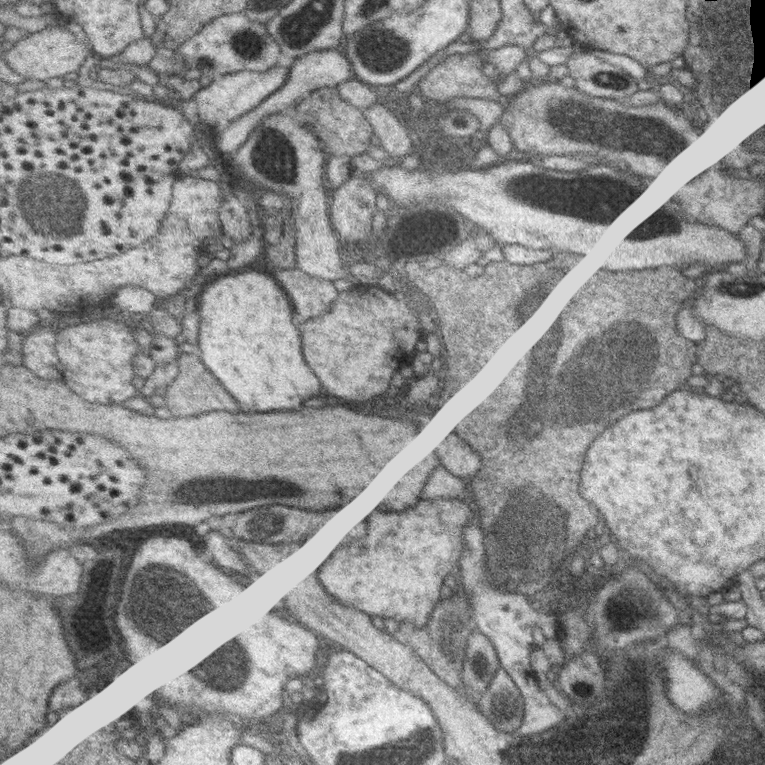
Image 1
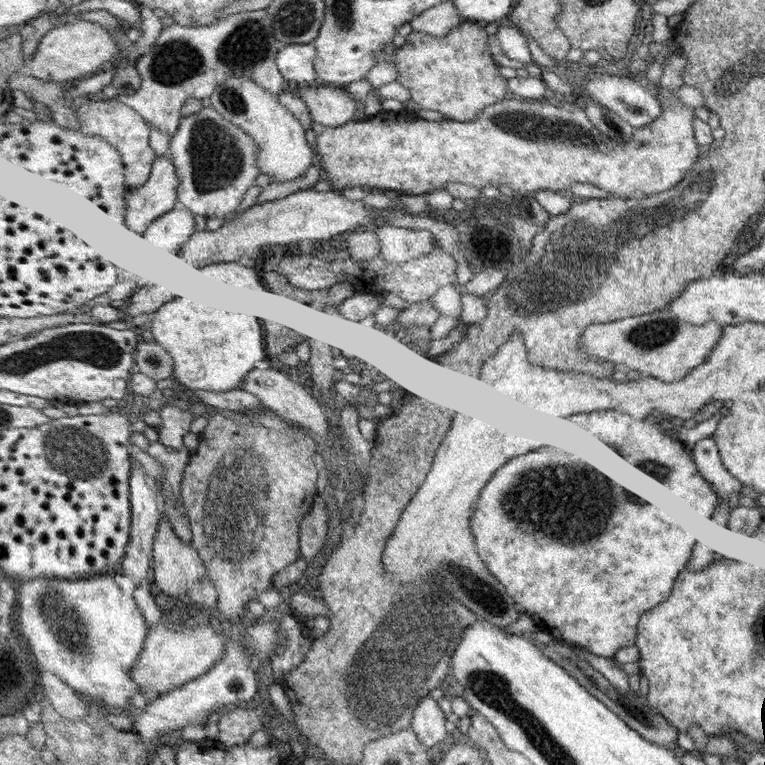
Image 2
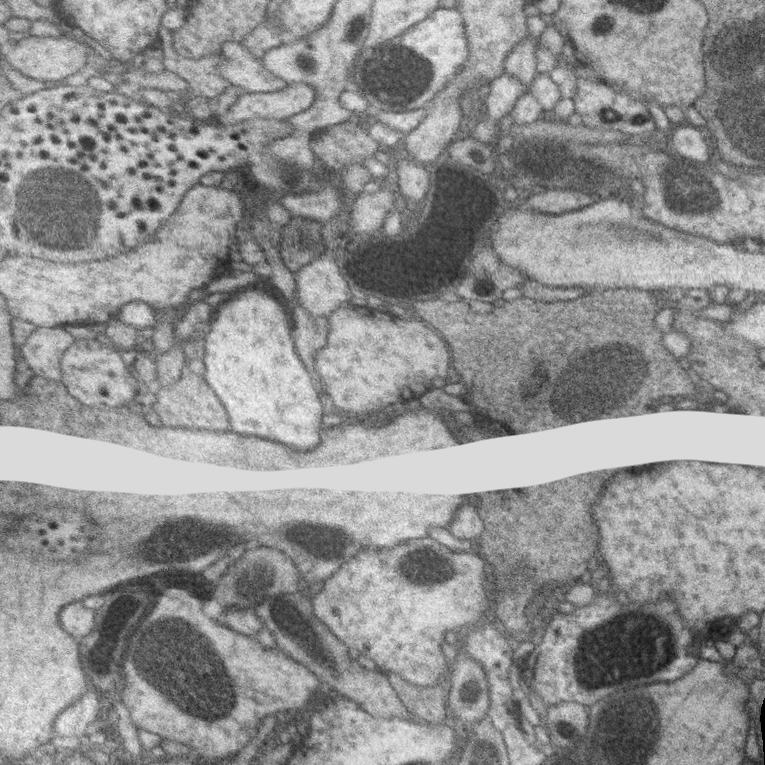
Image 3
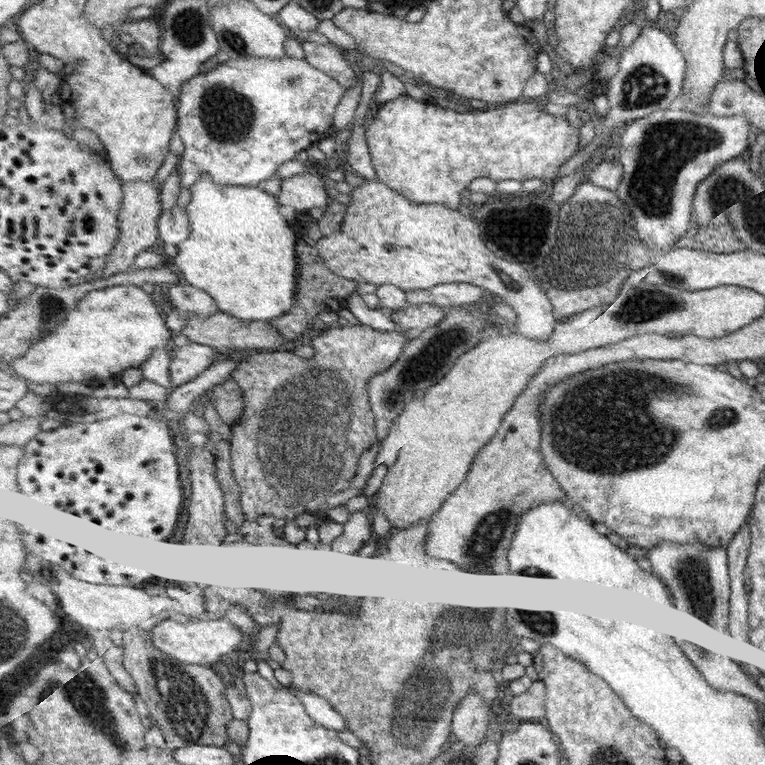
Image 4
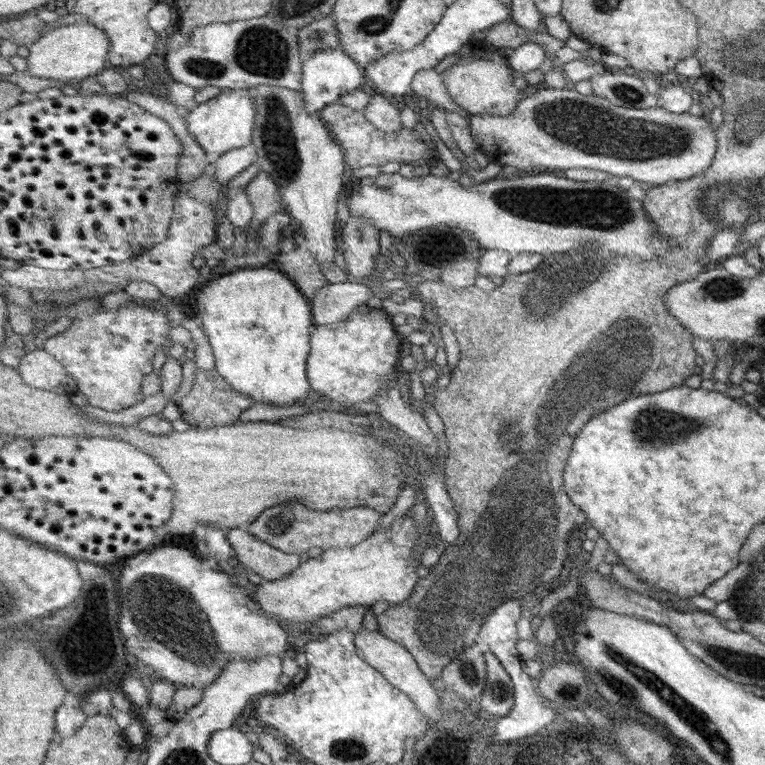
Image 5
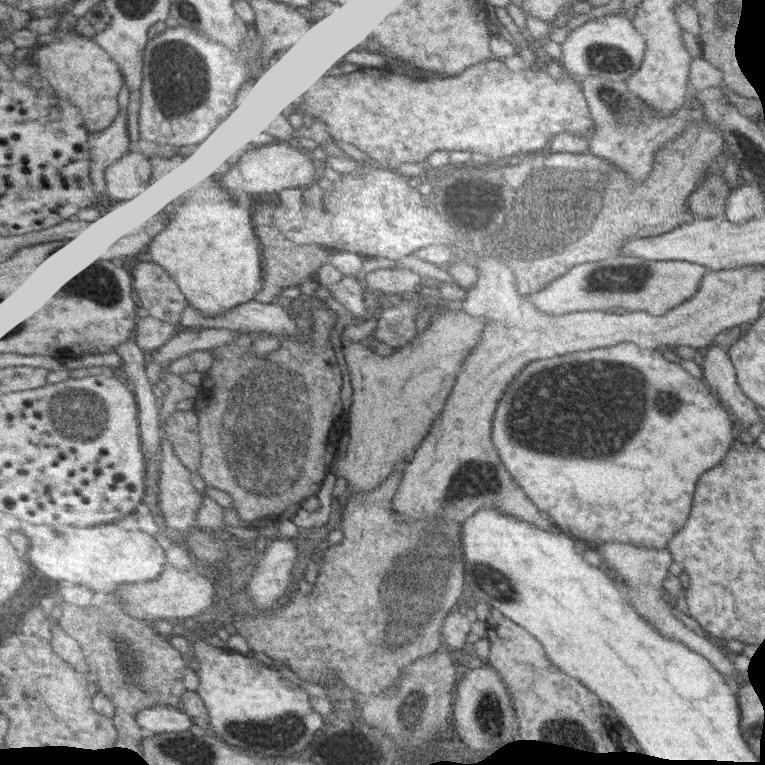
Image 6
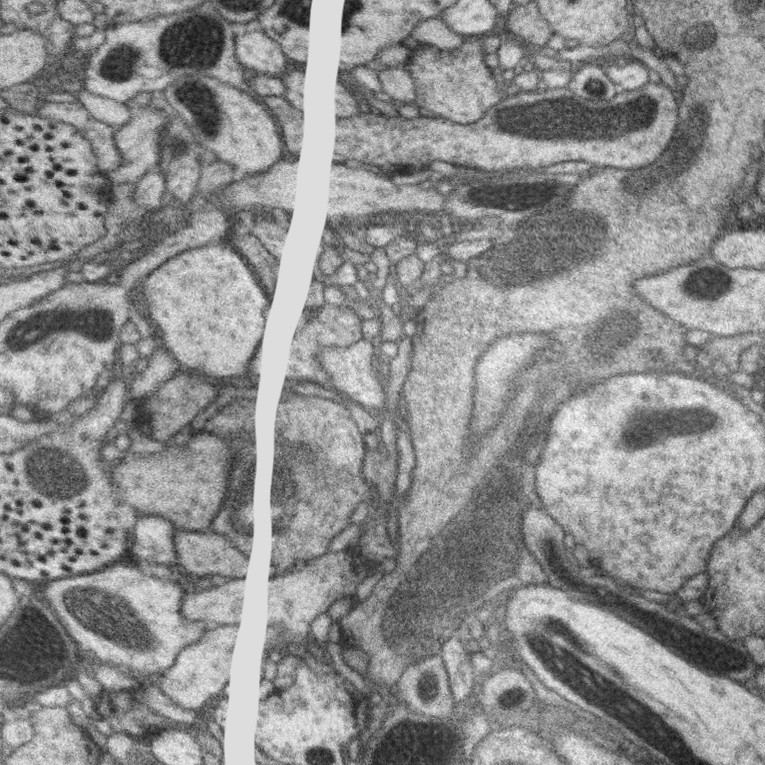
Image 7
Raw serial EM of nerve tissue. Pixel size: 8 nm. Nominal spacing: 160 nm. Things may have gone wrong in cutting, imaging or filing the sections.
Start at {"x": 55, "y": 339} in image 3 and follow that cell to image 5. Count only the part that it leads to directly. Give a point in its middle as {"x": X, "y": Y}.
{"x": 41, "y": 370}

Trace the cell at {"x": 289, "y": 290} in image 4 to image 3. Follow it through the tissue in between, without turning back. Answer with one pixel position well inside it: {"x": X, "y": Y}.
{"x": 252, "y": 361}

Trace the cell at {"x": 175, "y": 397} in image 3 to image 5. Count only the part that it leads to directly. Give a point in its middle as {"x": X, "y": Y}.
{"x": 212, "y": 402}

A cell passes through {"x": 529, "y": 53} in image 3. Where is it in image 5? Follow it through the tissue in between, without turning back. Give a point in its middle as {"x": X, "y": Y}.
{"x": 525, "y": 13}

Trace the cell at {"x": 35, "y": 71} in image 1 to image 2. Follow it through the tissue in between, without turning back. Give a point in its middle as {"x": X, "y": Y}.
{"x": 76, "y": 50}

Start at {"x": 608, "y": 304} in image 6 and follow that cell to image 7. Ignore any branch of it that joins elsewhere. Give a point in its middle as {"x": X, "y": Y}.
{"x": 723, "y": 301}

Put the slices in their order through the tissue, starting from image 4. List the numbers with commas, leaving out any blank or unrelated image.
4, 6, 2, 7, 5, 1, 3

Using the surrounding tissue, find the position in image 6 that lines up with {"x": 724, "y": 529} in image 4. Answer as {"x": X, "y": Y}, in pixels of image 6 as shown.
{"x": 664, "y": 524}

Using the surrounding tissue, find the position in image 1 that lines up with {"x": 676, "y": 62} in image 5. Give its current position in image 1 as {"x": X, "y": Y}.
{"x": 663, "y": 48}

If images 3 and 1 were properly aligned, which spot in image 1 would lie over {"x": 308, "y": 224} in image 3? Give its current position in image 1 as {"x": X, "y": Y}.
{"x": 297, "y": 206}

